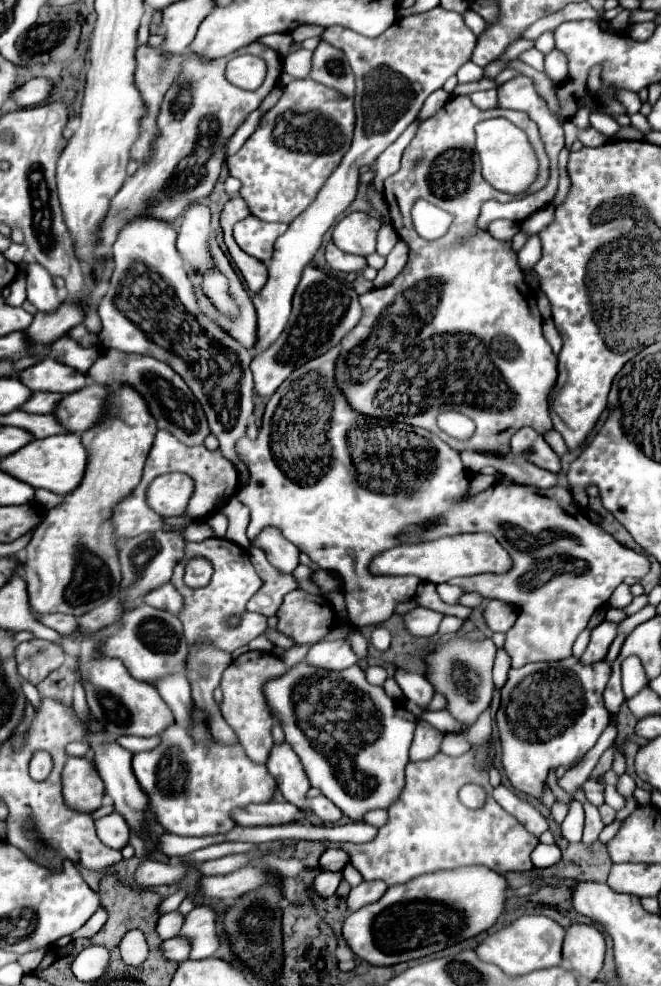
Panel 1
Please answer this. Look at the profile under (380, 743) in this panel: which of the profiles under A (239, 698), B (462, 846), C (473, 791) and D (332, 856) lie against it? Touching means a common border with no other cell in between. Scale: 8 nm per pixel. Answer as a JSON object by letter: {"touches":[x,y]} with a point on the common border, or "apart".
{"A":{"touches":[264,695]},"B":{"touches":[402,787]},"C":"apart","D":"apart"}

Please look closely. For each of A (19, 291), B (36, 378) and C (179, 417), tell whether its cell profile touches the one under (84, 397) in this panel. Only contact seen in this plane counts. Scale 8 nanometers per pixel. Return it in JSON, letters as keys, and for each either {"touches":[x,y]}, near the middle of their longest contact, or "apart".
{"A":"apart","B":{"touches":[78,389]},"C":{"touches":[97,382]}}

